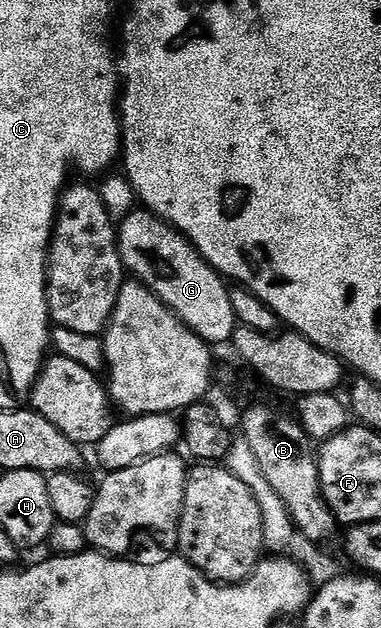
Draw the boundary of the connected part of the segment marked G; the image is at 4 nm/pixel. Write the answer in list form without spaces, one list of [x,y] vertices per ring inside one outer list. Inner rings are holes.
[[[133,210],[119,221],[116,245],[125,269],[209,346],[227,345],[238,321],[230,306],[229,285],[211,268],[192,241],[177,228],[147,210]]]

